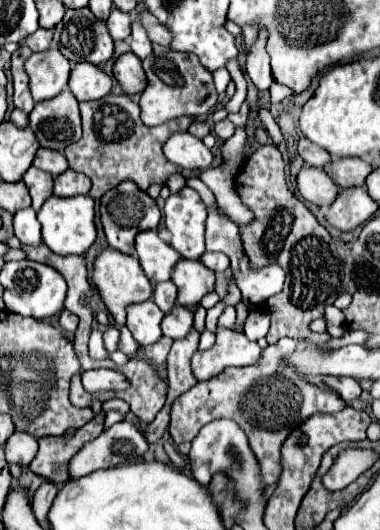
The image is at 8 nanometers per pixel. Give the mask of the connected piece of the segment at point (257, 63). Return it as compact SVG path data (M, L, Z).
M265 31L259 33L257 43L253 45L251 53L247 55L247 73L253 81L253 85L259 89L259 93L269 91L269 85L273 83L273 73L271 73L271 65L269 65L269 55L265 51Z

